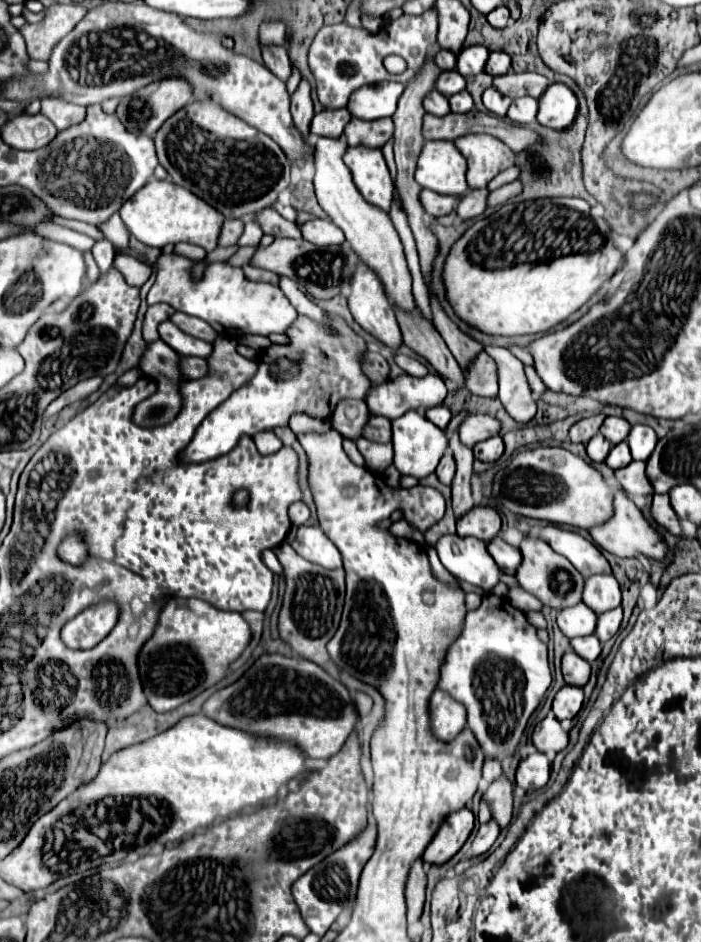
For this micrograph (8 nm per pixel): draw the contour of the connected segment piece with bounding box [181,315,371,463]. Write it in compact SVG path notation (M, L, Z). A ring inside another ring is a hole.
M299 315L287 335L291 337L291 345L269 347L261 355L259 369L251 381L203 419L195 437L181 453L183 461L203 463L221 457L235 449L243 435L253 437L259 431L283 427L293 413L327 419L339 399L365 399L371 381L361 371L359 353L367 347L363 337L359 337L341 317L335 315L325 331L325 327Z

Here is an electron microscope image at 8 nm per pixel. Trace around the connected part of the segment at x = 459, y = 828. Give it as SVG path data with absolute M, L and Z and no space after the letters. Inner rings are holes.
M463 807L459 811L453 811L449 817L443 819L439 825L433 841L427 845L423 859L427 863L441 865L447 859L451 859L467 841L471 829L473 829L473 811L469 807Z

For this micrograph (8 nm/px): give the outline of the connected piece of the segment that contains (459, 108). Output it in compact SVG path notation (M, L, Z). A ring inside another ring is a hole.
M461 91L459 95L449 97L449 105L453 113L467 113L473 109L473 97L467 91Z

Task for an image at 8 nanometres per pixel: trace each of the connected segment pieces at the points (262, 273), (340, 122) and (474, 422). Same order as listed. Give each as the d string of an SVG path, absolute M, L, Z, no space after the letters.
M243 265L243 271L245 271L245 277L247 277L249 281L255 281L255 283L271 283L271 285L279 285L279 279L281 279L277 273L271 273L271 271L253 267L253 265Z
M327 109L313 117L311 121L311 133L313 135L325 135L325 137L341 137L345 125L353 119L353 115L347 109Z
M469 415L457 429L463 445L473 447L479 441L485 441L499 433L499 421L489 415Z

